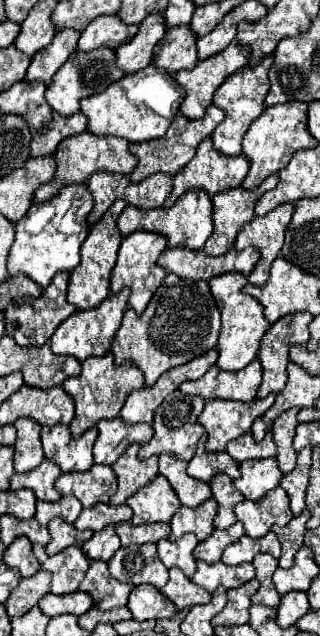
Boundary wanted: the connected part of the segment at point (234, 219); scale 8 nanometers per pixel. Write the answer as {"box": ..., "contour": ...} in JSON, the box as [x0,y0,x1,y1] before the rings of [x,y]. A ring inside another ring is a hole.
{"box":[204,174,278,256],"contour":[[[278,174],[268,176],[260,186],[252,190],[232,188],[228,192],[220,192],[212,198],[214,202],[214,232],[204,244],[204,252],[210,256],[220,256],[226,250],[234,248],[236,236],[240,228],[252,220],[254,206],[260,196],[272,190],[278,184]]]}

